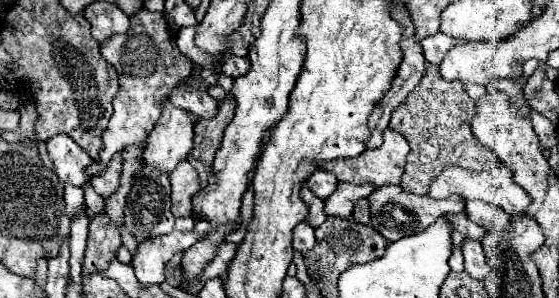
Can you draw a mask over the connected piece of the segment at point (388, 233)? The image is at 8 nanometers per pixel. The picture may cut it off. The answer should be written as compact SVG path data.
M384 185L376 189L370 197L370 213L372 213L372 227L386 239L386 241L396 241L412 233L424 231L428 225L432 225L440 215L444 213L462 213L464 211L464 199L458 195L452 195L448 199L432 199L428 195L414 195L404 191L400 185Z

